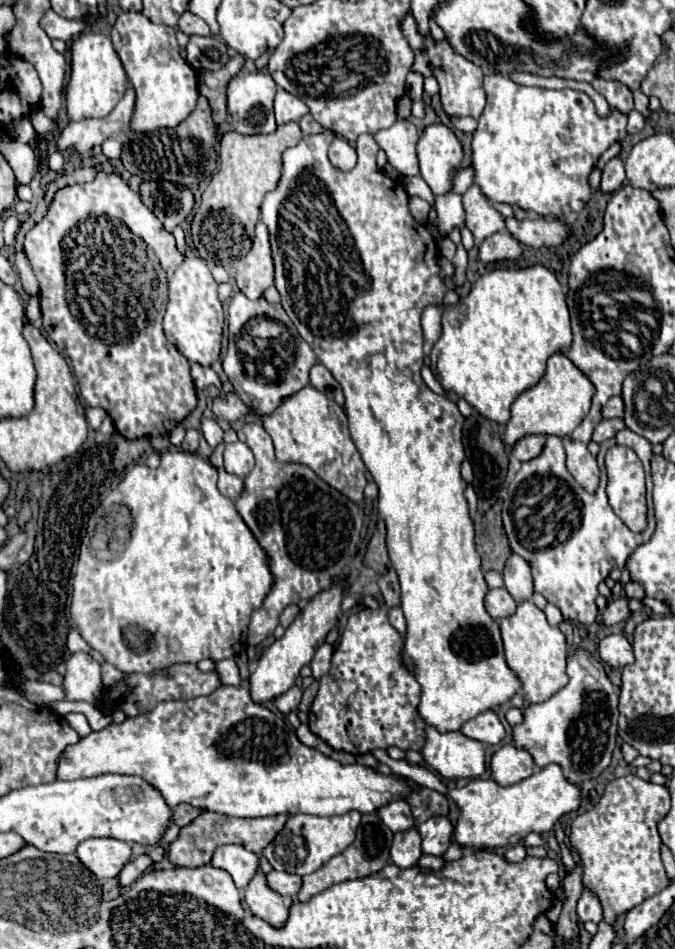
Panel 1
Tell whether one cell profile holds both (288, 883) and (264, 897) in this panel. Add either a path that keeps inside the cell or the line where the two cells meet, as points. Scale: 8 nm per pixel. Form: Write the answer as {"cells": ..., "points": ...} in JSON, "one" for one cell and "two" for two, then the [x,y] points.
{"cells":"two","points":[[267,874],[267,881],[269,887],[272,888],[273,891],[278,892],[278,894],[281,894],[282,896],[289,896],[294,900]]}

